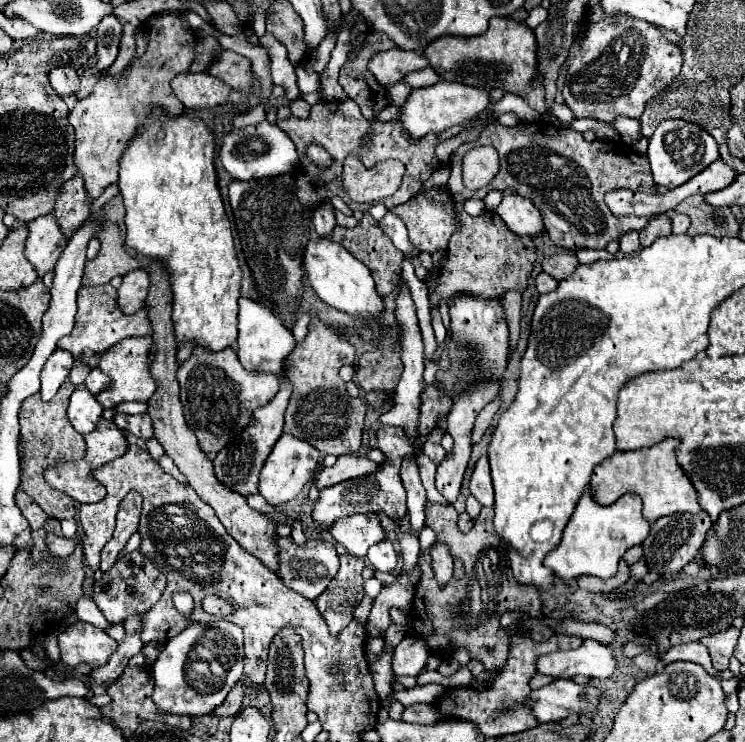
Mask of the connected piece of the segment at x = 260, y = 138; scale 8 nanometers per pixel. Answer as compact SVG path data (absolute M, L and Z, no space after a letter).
M266 120L260 122L258 126L248 126L244 130L228 132L222 140L220 160L224 168L230 172L230 176L236 180L252 180L252 178L256 180L264 176L278 176L278 174L296 170L298 166L298 154L296 154L294 142L276 124L270 124Z

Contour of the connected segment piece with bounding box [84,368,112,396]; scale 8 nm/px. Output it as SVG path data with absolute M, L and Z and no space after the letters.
M94 368L90 374L88 374L88 378L86 378L86 388L96 396L100 390L104 390L104 388L108 388L110 384L112 384L112 380L104 374L104 372L100 372L100 368Z

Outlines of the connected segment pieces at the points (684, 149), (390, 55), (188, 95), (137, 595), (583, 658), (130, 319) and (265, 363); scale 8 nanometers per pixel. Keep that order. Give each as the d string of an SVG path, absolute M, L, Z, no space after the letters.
M664 120L652 134L646 156L652 166L654 182L666 188L676 188L688 182L690 178L694 178L698 172L702 172L706 166L710 166L714 160L720 158L716 140L706 130L686 120Z
M400 48L378 52L368 64L376 80L384 86L396 84L406 74L422 70L426 66L428 66L428 60L424 54L412 54L410 50L400 50Z
M182 72L172 80L172 90L188 110L216 108L228 102L232 88L206 72Z
M134 550L116 560L116 564L108 572L104 572L100 580L94 582L92 598L108 622L122 624L128 616L148 612L160 600L164 588L166 588L164 574L148 558L144 558L140 550Z
M584 640L584 644L576 650L542 656L538 660L538 672L554 678L572 678L574 674L588 678L610 678L616 670L616 664L614 652L608 646L596 640Z
M102 284L102 286L92 286L92 288L80 288L78 290L78 312L76 312L76 324L74 330L60 338L58 348L70 350L74 354L74 358L84 360L90 368L98 366L100 356L114 344L118 344L124 338L130 336L150 336L152 334L152 326L148 326L148 310L138 310L136 314L124 314L120 312L118 304L116 304L116 288L112 288L110 284Z
M240 296L238 306L240 306L240 310L238 310L238 340L236 340L238 360L248 370L268 370L268 372L274 372L274 374L280 372L284 358L296 346L292 332L280 322L280 318L276 318L272 314L272 310L268 310L264 304L254 302L252 298Z

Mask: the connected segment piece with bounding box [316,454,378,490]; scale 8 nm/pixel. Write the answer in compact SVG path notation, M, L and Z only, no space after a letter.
M342 454L338 456L336 464L332 468L324 468L320 478L316 480L316 486L322 490L326 486L334 486L344 480L352 480L358 476L374 474L378 470L378 464L372 462L368 456L354 456L354 454Z

